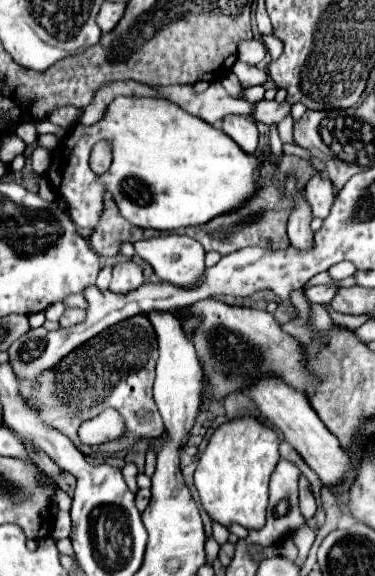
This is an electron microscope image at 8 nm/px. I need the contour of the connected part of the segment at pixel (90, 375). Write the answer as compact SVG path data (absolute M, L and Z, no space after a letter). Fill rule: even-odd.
M137 314L83 342L79 348L69 352L55 368L43 372L37 384L19 380L19 392L29 402L29 406L35 408L43 424L65 434L85 456L91 452L113 454L135 446L141 438L155 440L165 432L165 424L151 396L155 360L155 332L151 330L151 322L147 320L147 316ZM107 406L121 412L127 422L127 434L121 440L113 440L101 446L83 446L77 436L79 426L85 420L101 414Z

